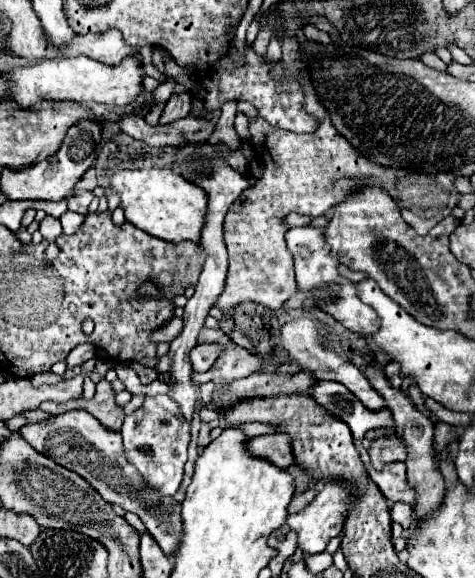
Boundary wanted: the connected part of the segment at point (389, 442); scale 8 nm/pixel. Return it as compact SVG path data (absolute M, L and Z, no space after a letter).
M389 436L389 438L379 438L373 442L373 446L369 448L369 454L371 454L371 462L377 470L381 470L383 464L387 462L395 462L395 460L401 460L403 462L403 442L399 442L399 438L395 436Z

